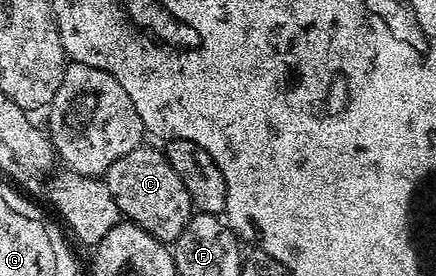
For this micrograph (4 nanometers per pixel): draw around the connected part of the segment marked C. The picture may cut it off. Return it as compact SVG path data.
M143 145L132 149L132 153L124 153L124 157L112 161L104 180L123 220L135 223L167 245L173 244L180 233L184 233L184 225L188 225L192 214L188 189L184 189L184 181L180 181L176 169L172 169L159 148L157 151Z

